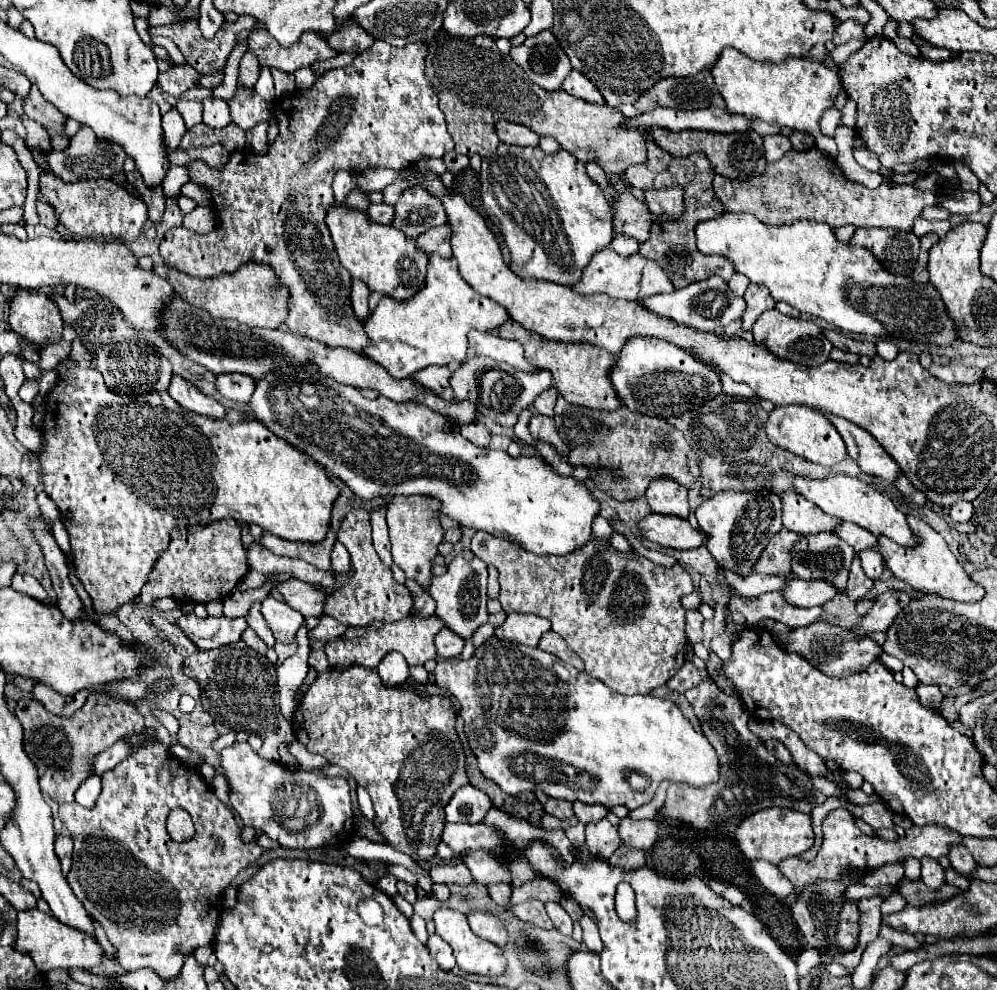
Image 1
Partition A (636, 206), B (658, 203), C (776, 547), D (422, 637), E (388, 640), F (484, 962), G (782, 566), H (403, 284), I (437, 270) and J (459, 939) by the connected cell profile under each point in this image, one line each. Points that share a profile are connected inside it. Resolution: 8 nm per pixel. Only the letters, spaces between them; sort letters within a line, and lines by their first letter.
A
B
C G
D E
F J
H
I

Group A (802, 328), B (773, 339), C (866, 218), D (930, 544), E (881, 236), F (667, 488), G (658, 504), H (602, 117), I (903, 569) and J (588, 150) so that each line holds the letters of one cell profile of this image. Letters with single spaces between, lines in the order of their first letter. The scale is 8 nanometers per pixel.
A B
C
D I
E
F G
H J

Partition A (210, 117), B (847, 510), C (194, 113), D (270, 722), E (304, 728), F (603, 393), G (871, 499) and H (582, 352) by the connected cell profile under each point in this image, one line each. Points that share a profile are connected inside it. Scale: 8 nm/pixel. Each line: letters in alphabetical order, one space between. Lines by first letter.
A
B G
C
D
E
F H

